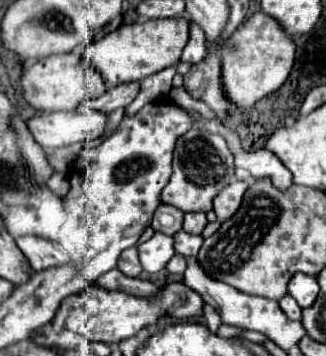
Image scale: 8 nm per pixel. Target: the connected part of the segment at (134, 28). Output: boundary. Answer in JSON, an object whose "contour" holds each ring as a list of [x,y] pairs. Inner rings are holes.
{"contour":[[[185,17],[149,19],[143,23],[135,21],[119,27],[117,31],[107,33],[99,41],[89,43],[83,61],[89,63],[89,67],[97,69],[105,77],[105,81],[111,87],[115,87],[121,83],[145,79],[165,67],[177,65],[187,41],[189,41],[189,19]]]}

